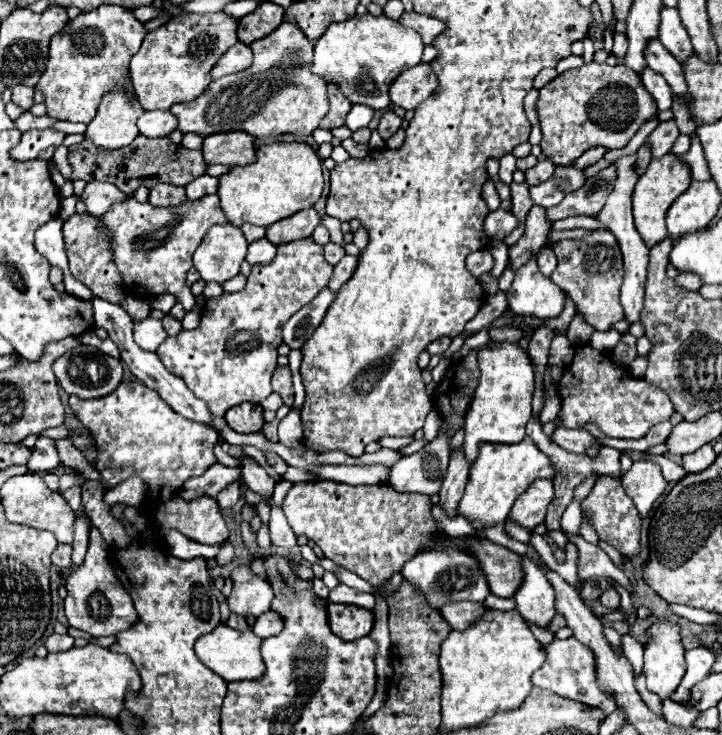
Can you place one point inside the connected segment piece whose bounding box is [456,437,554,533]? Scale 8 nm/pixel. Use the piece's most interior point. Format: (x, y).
(500, 473)

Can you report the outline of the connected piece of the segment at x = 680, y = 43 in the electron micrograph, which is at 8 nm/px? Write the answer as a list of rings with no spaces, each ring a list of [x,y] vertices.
[[[664,7],[664,11],[660,11],[658,39],[676,59],[688,59],[692,55],[692,43],[674,7]]]

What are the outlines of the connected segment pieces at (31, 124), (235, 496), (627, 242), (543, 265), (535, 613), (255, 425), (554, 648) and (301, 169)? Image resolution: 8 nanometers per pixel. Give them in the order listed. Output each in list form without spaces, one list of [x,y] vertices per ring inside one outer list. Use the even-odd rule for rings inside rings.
[[[26,111],[26,113],[22,113],[22,115],[14,121],[14,127],[24,133],[24,131],[28,131],[28,129],[48,129],[48,127],[52,127],[56,121],[58,121],[58,119],[52,119],[50,115],[36,117],[36,115],[32,115],[30,111]]]
[[[230,483],[224,491],[218,493],[216,501],[222,509],[230,509],[232,505],[236,505],[236,501],[240,499],[240,485],[238,483]]]
[[[620,157],[616,161],[618,167],[618,179],[616,185],[612,189],[612,193],[608,195],[606,205],[600,209],[600,213],[596,215],[596,221],[600,221],[602,225],[608,227],[608,231],[612,231],[612,235],[616,235],[618,245],[622,249],[624,255],[624,283],[622,283],[622,307],[626,313],[626,319],[630,323],[640,319],[640,311],[644,309],[644,283],[646,283],[646,269],[648,269],[648,247],[644,243],[644,239],[640,239],[640,233],[634,227],[634,219],[632,219],[632,189],[638,181],[636,173],[634,173],[634,161],[636,157]]]
[[[544,247],[544,249],[538,253],[538,269],[540,269],[546,277],[552,275],[552,271],[556,269],[556,255],[554,255],[552,249]]]
[[[522,555],[520,561],[524,577],[522,585],[514,593],[514,601],[518,605],[516,609],[524,619],[534,621],[540,627],[548,627],[548,621],[556,615],[554,591],[552,585],[548,583],[550,567],[528,559],[528,555]]]
[[[240,403],[232,409],[228,409],[224,419],[236,433],[256,433],[264,425],[262,407],[254,405],[254,403]]]
[[[556,639],[550,645],[544,645],[542,651],[546,653],[546,663],[532,675],[532,685],[552,691],[560,697],[580,701],[590,707],[600,707],[604,715],[610,715],[616,709],[616,701],[612,695],[600,691],[600,683],[596,679],[596,657],[592,655],[592,649],[582,645],[578,639]]]
[[[274,141],[256,147],[256,161],[244,167],[232,167],[218,177],[218,197],[230,225],[254,223],[268,227],[284,217],[312,207],[324,189],[322,163],[316,151],[304,141]]]

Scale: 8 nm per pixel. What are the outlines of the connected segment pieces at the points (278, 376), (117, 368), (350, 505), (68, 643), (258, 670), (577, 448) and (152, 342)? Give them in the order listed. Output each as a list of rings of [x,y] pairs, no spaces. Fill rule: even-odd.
[[[276,367],[276,373],[272,373],[272,391],[282,397],[284,405],[292,407],[294,391],[292,391],[292,377],[288,367]]]
[[[78,345],[72,351],[60,355],[60,359],[56,359],[56,363],[52,365],[56,379],[60,381],[62,389],[68,395],[76,395],[80,399],[92,399],[92,397],[104,397],[108,393],[112,393],[118,383],[122,381],[122,363],[120,359],[114,359],[94,347],[86,347],[86,345]]]
[[[302,481],[302,483],[294,483],[292,489],[288,491],[286,499],[284,499],[282,511],[284,511],[284,515],[286,515],[286,519],[288,519],[290,527],[292,527],[292,531],[296,535],[306,535],[308,539],[312,539],[322,549],[324,557],[328,557],[328,559],[336,561],[338,565],[346,567],[348,571],[360,575],[362,579],[366,579],[374,587],[386,583],[394,573],[402,571],[404,563],[408,559],[412,559],[412,555],[416,555],[416,551],[420,551],[420,547],[428,547],[428,543],[432,543],[430,539],[436,539],[432,535],[432,527],[436,527],[436,521],[432,517],[432,501],[430,501],[430,497],[428,495],[416,495],[416,493],[398,493],[398,491],[392,491],[392,487],[388,487],[388,483],[384,483],[384,485],[346,485],[346,483],[338,483],[338,481],[308,481],[308,483]]]
[[[52,633],[46,639],[44,645],[46,645],[48,651],[68,651],[70,647],[74,647],[74,639],[70,635],[56,635],[56,633]]]
[[[218,625],[214,631],[202,635],[194,649],[196,649],[196,655],[198,659],[210,667],[216,675],[220,675],[222,679],[226,679],[228,683],[230,681],[252,681],[252,679],[260,679],[266,671],[264,667],[264,661],[262,661],[262,655],[260,655],[260,639],[252,633],[252,629],[246,629],[246,631],[236,631],[236,629],[230,629],[228,625]]]
[[[556,429],[552,441],[570,453],[586,453],[590,447],[600,445],[600,441],[588,431],[572,431],[572,429]]]
[[[148,317],[148,319],[144,319],[144,321],[140,321],[140,323],[134,325],[134,341],[144,351],[152,351],[154,353],[158,349],[158,345],[166,337],[168,335],[166,335],[162,323],[156,321],[156,319],[152,319],[152,317]]]

